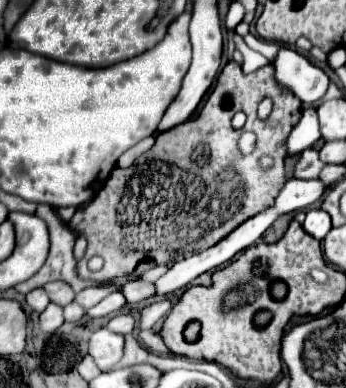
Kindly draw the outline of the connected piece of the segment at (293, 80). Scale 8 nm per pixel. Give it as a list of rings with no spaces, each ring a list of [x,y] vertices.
[[[283,46],[273,60],[273,66],[277,84],[287,88],[303,104],[321,100],[329,88],[329,76],[295,48]]]

